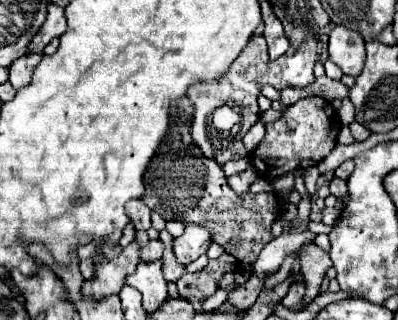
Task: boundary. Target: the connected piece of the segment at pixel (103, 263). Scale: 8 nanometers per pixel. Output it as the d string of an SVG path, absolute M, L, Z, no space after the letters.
M131 242L127 248L123 248L123 252L115 260L97 256L95 264L97 264L95 278L83 282L81 294L85 298L105 300L113 294L119 294L119 290L125 286L125 276L139 264L139 246Z

